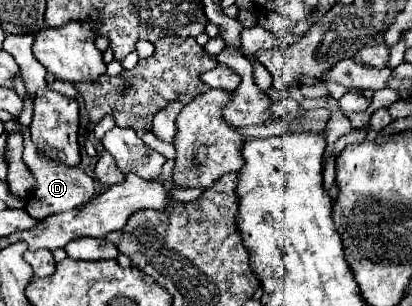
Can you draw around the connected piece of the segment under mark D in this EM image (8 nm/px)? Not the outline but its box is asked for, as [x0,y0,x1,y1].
[23,138,95,220]

